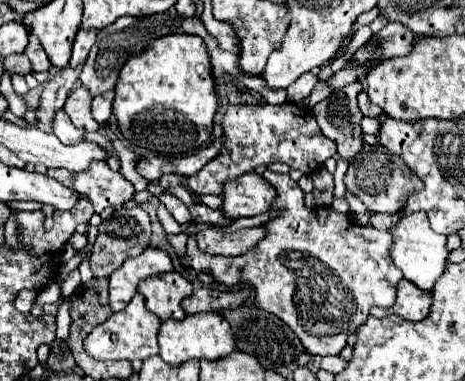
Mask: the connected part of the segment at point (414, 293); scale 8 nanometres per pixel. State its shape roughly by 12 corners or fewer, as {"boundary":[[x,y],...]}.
{"boundary":[[405,278],[391,308],[371,308],[371,316],[399,316],[419,322],[431,312],[433,296]]}

